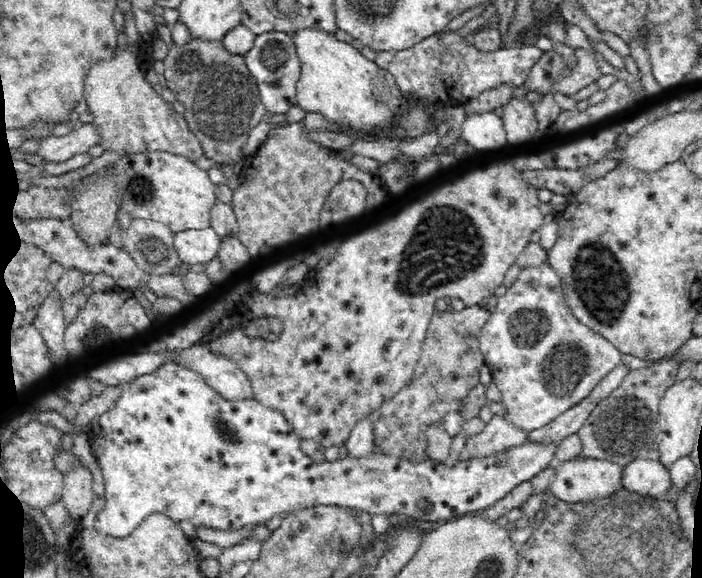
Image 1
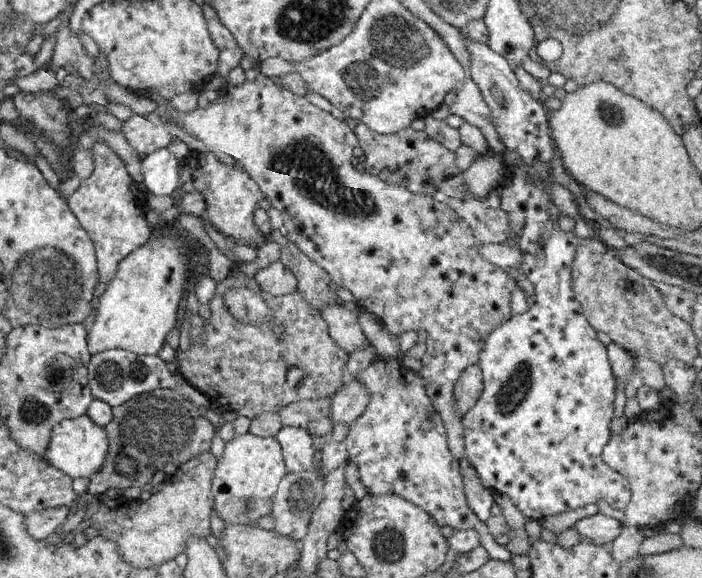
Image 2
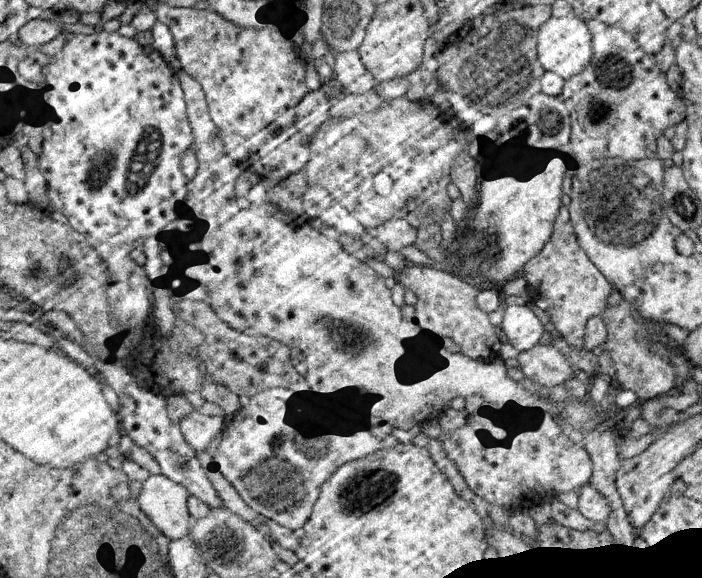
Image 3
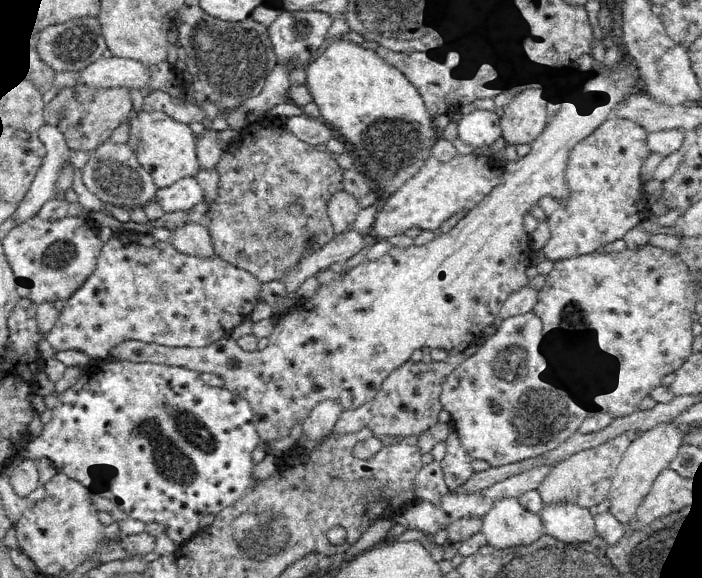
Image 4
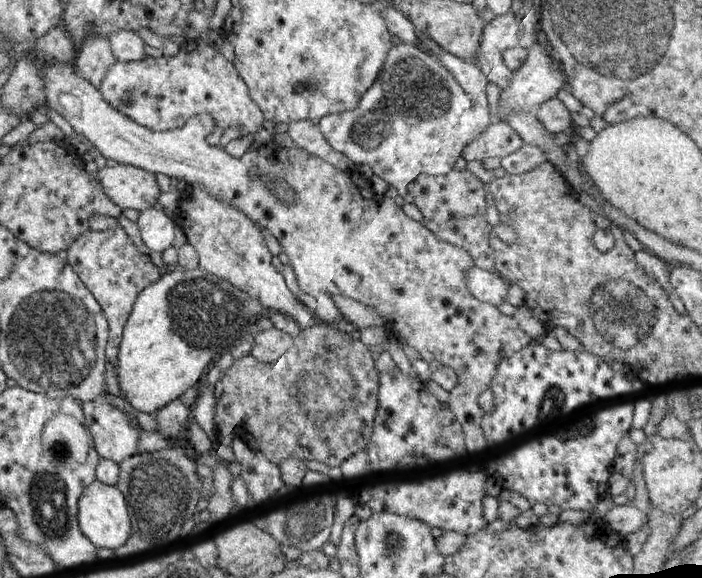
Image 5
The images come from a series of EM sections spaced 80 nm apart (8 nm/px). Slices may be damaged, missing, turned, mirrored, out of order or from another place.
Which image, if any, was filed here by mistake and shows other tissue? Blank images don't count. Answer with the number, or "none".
none

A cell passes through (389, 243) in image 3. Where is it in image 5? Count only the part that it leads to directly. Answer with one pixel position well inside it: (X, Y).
(270, 346)

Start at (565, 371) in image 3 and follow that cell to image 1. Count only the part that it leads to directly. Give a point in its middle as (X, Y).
(519, 119)

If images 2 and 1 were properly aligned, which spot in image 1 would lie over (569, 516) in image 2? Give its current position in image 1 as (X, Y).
(93, 469)

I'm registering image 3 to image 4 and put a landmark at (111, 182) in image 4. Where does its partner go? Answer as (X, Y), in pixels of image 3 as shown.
(340, 4)

